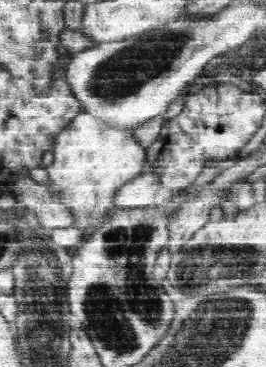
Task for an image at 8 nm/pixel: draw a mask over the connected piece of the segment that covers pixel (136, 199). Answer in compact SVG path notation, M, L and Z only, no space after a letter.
M158 171L142 172L130 182L126 182L126 186L122 186L122 194L118 194L118 206L130 209L150 208L157 202L154 200L154 194L156 194L156 188L160 186Z

